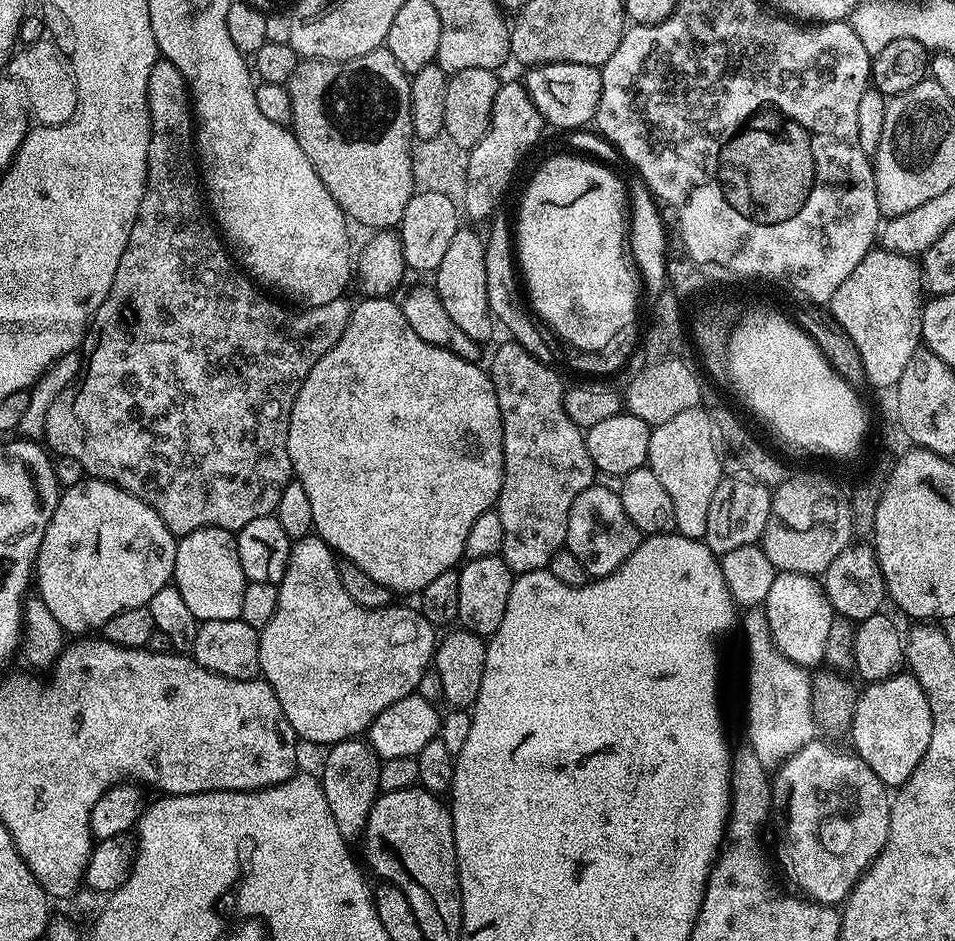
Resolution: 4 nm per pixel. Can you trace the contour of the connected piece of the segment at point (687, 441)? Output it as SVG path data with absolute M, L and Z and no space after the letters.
M703 407L691 408L670 422L662 422L652 428L647 467L658 474L670 494L674 505L676 532L691 540L703 540L706 534L706 518L710 515L710 501L722 479L718 441L714 435L711 415Z

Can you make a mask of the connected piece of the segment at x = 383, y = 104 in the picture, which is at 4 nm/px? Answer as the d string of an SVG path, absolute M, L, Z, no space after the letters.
M387 46L349 60L301 59L286 85L292 107L290 131L298 146L302 146L302 154L310 158L310 166L314 166L318 178L322 178L322 186L330 190L330 198L338 202L345 217L352 222L357 220L368 228L376 228L372 230L395 229L414 195L411 85L409 73L398 66L398 61Z

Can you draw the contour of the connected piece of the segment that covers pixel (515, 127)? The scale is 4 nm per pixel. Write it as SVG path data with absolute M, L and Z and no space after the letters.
M501 83L494 94L494 106L490 110L490 122L486 134L468 152L466 186L462 197L462 212L472 220L487 221L501 207L500 199L512 184L516 167L524 155L540 140L540 131L546 128L544 116L536 109L523 83Z

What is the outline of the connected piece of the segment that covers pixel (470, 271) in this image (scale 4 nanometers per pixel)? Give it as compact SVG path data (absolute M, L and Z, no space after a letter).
M461 226L457 228L454 239L450 242L446 255L438 265L434 273L434 287L438 298L442 298L442 307L446 309L446 314L450 314L450 319L466 334L466 338L477 342L485 342L492 336L492 326L494 327L494 317L491 312L486 288L486 250L484 249L485 237L476 233L474 229Z

